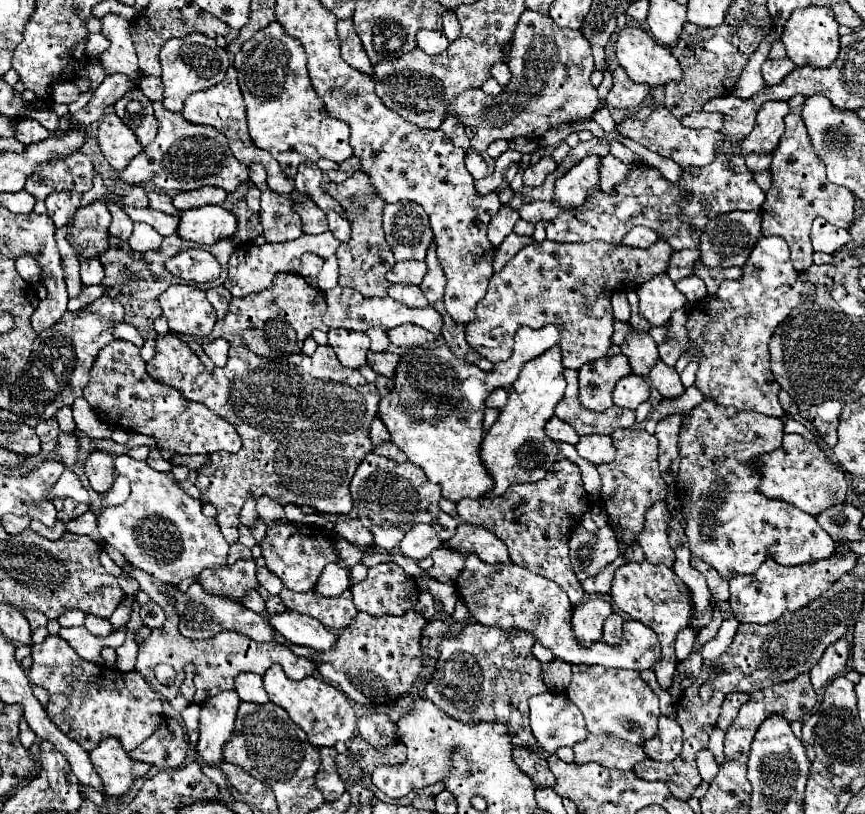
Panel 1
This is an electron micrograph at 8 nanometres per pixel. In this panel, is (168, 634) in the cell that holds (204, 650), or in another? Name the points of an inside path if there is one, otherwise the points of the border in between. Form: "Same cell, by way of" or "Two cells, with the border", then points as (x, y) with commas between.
Same cell, by way of (184, 649)

